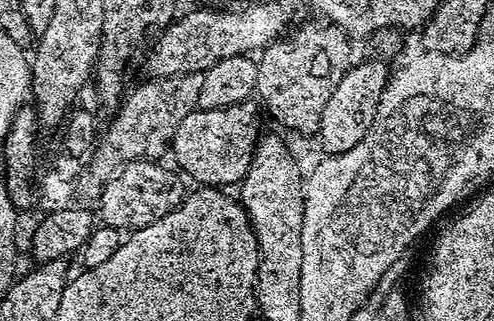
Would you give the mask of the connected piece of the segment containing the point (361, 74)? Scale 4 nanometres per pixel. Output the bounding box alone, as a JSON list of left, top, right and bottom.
[318,59,390,156]

